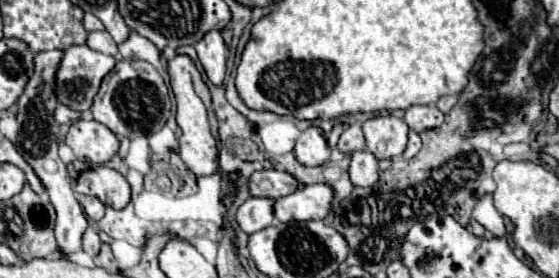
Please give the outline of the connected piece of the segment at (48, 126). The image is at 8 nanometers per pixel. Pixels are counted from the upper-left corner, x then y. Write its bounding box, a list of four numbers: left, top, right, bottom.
[16,50,88,256]

